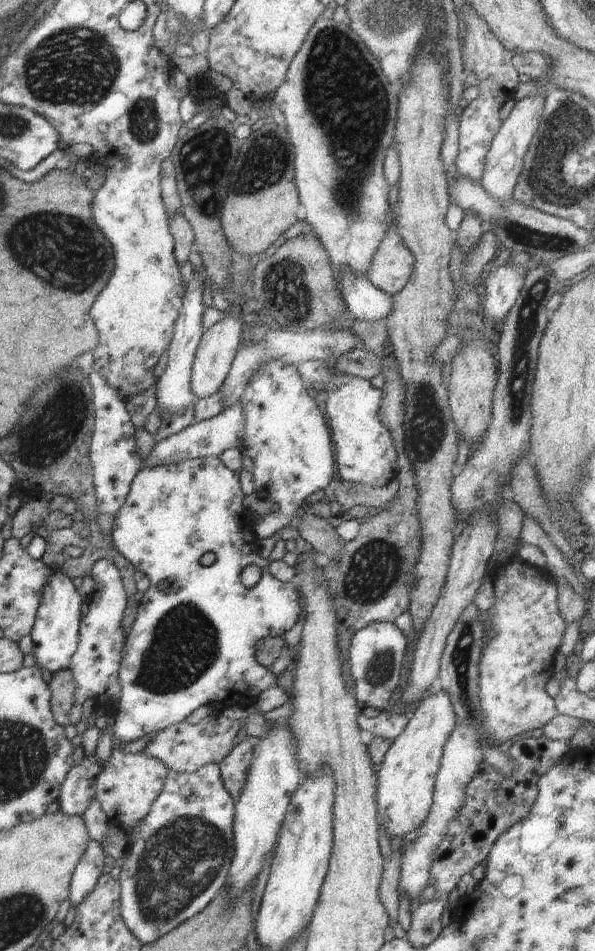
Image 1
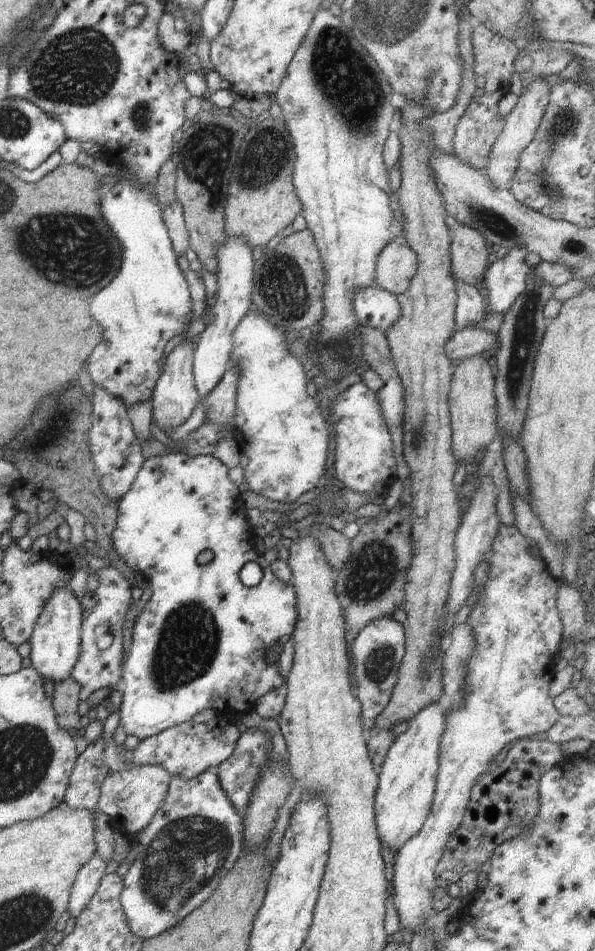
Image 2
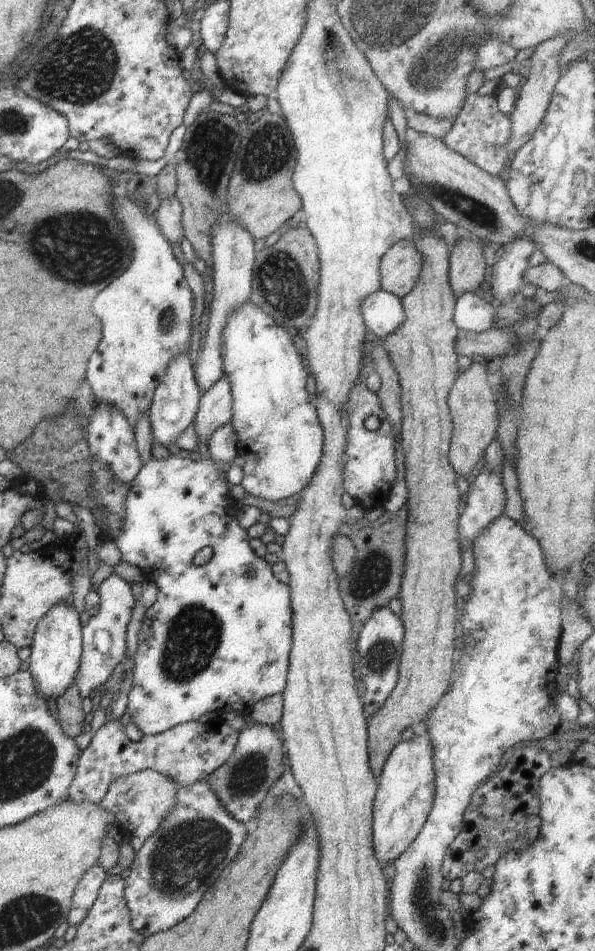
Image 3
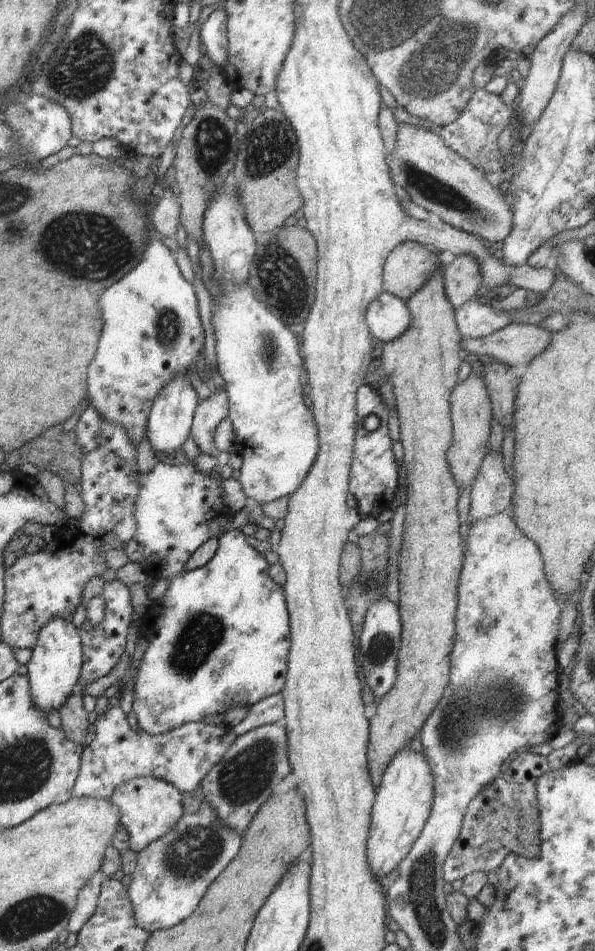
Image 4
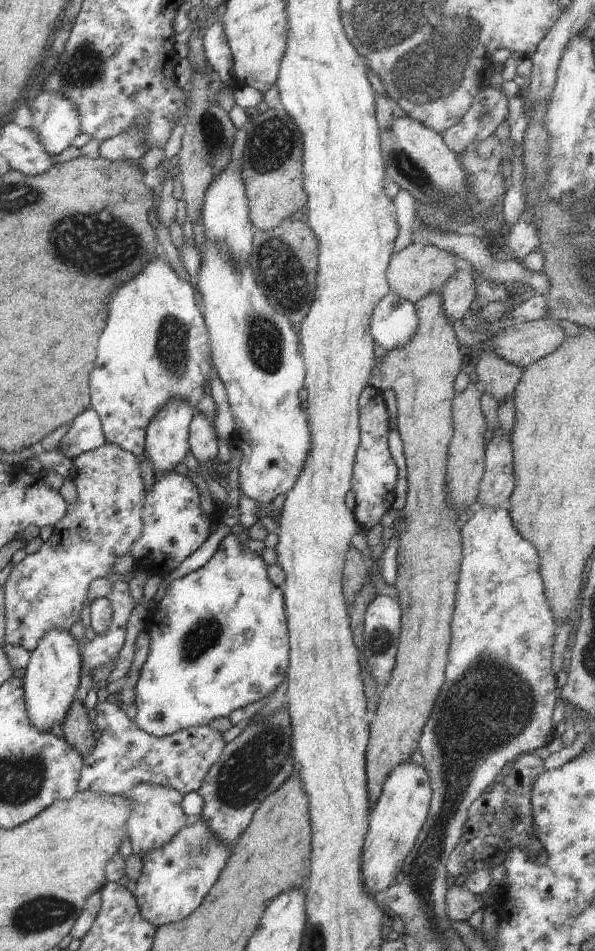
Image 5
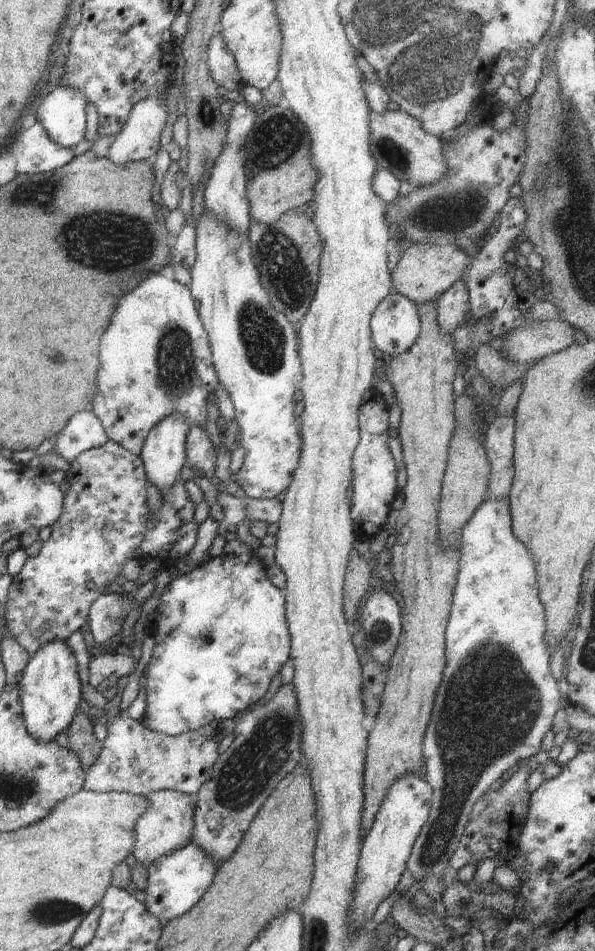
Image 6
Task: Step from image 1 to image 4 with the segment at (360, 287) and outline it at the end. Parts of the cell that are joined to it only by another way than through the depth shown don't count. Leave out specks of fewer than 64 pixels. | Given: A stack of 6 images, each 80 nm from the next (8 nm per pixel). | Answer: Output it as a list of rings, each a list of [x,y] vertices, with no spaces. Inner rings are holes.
[[[384,292],[368,304],[365,322],[370,335],[386,344],[406,332],[412,318],[404,301]]]

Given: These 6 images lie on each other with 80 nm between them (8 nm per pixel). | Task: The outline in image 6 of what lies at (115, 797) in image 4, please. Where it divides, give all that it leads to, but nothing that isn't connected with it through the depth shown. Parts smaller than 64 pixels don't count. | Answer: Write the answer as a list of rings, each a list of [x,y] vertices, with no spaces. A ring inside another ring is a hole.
[[[166,789],[150,793],[145,797],[151,802],[146,812],[137,820],[133,844],[133,855],[138,863],[149,867],[161,857],[167,857],[191,842],[193,835],[193,796],[180,791]]]

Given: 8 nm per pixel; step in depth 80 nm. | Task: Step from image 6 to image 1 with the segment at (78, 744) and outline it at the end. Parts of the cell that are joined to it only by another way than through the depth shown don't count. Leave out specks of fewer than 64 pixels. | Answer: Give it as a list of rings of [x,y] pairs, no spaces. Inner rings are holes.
[[[64,669],[52,675],[49,689],[51,692],[50,708],[54,720],[68,730],[72,729],[69,719],[70,710],[74,706],[75,680],[70,669]]]

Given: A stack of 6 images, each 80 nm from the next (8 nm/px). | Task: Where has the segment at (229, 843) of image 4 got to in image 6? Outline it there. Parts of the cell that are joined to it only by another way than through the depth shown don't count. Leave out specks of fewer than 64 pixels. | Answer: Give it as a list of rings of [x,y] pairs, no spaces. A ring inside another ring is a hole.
[[[191,840],[185,847],[179,848],[167,857],[161,857],[147,867],[148,886],[144,890],[146,892],[144,906],[162,924],[182,916],[198,904],[198,900],[212,884],[217,868],[213,860]]]

